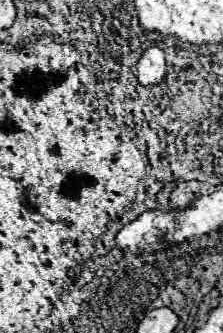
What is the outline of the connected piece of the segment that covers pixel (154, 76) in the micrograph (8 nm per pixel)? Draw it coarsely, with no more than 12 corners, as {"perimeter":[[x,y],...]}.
{"perimeter":[[152,45],[136,61],[142,85],[166,75],[164,51]]}

